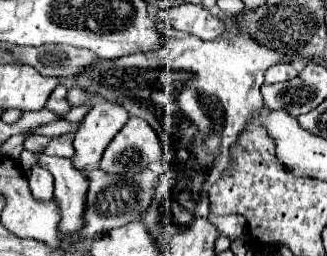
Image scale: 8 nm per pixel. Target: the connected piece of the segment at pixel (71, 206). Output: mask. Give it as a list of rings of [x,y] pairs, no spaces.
[[[37,154],[37,162],[55,178],[55,200],[61,206],[61,232],[71,234],[73,230],[81,230],[81,210],[85,210],[85,190],[89,186],[87,176],[67,158]]]

